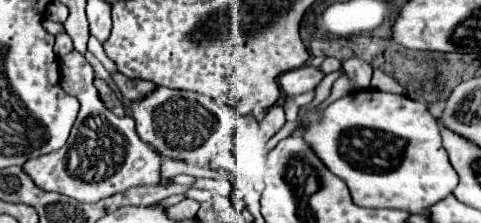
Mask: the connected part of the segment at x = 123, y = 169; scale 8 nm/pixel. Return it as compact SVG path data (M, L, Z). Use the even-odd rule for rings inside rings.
M73 49L59 61L59 69L61 87L69 95L77 97L81 109L67 143L59 151L25 161L23 171L33 179L33 183L43 191L55 191L81 203L97 203L111 195L125 193L131 187L157 185L161 179L163 157L137 135L135 119L119 119L105 107L93 83L95 71L91 63L87 63L85 55Z

